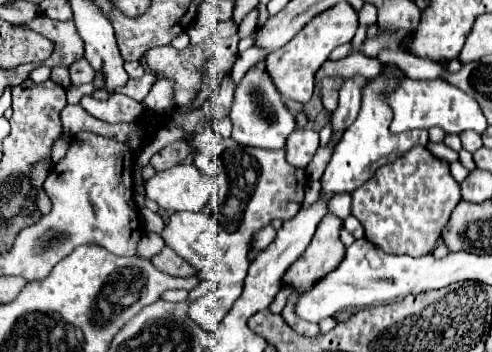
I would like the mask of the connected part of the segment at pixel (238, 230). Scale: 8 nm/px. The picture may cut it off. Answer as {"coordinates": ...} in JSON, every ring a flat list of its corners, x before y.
{"coordinates":[[216,94,192,114,170,114,168,122,176,126,204,126,194,134,194,166,204,174,222,178,224,190,212,198,200,212,174,212,162,232,166,246,178,256,190,262,198,270,218,274,218,290,204,294,200,300,190,304,188,316,198,322,204,330,214,332,234,300,242,292,242,282,248,272,248,252,252,250,252,238,274,218,290,220,302,206,304,190,308,184,306,172,286,162,284,150,260,150,236,144,232,138,220,138,212,130]]}

